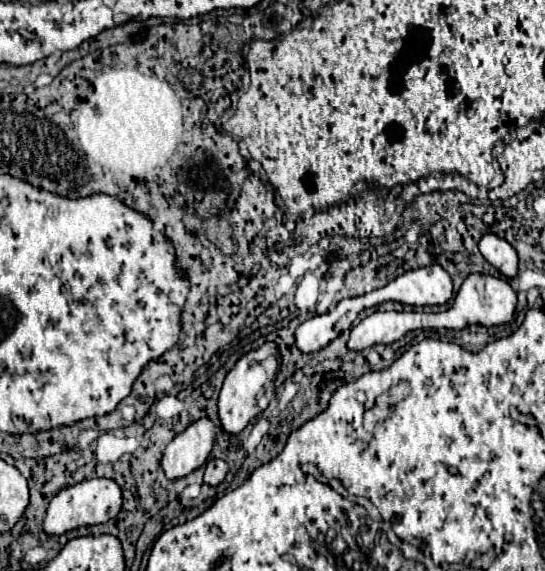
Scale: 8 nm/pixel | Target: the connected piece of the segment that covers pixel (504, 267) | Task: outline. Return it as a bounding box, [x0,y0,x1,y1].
[479,235,519,279]

